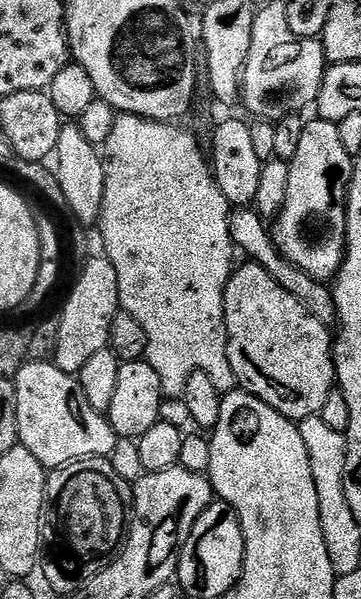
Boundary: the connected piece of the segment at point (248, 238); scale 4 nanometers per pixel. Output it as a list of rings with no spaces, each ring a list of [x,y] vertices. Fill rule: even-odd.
[[[255,209],[233,210],[230,215],[230,233],[233,244],[239,250],[241,247],[248,254],[247,258],[251,262],[262,265],[262,269],[266,269],[266,273],[270,273],[270,277],[274,277],[274,281],[278,281],[278,285],[282,285],[282,289],[286,289],[286,293],[298,297],[300,304],[314,317],[318,317],[318,321],[329,325],[337,322],[336,302],[332,296],[332,287],[327,282],[310,277],[302,269],[298,269],[282,257],[280,250],[272,244],[272,232],[269,224],[261,217],[259,211]]]

